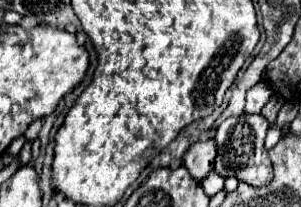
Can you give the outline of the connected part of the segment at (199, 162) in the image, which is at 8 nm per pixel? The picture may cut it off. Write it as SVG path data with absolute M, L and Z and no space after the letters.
M213 140L205 142L195 142L185 154L183 154L183 166L191 174L193 180L203 180L211 170L213 170L213 160L215 160L217 148Z

